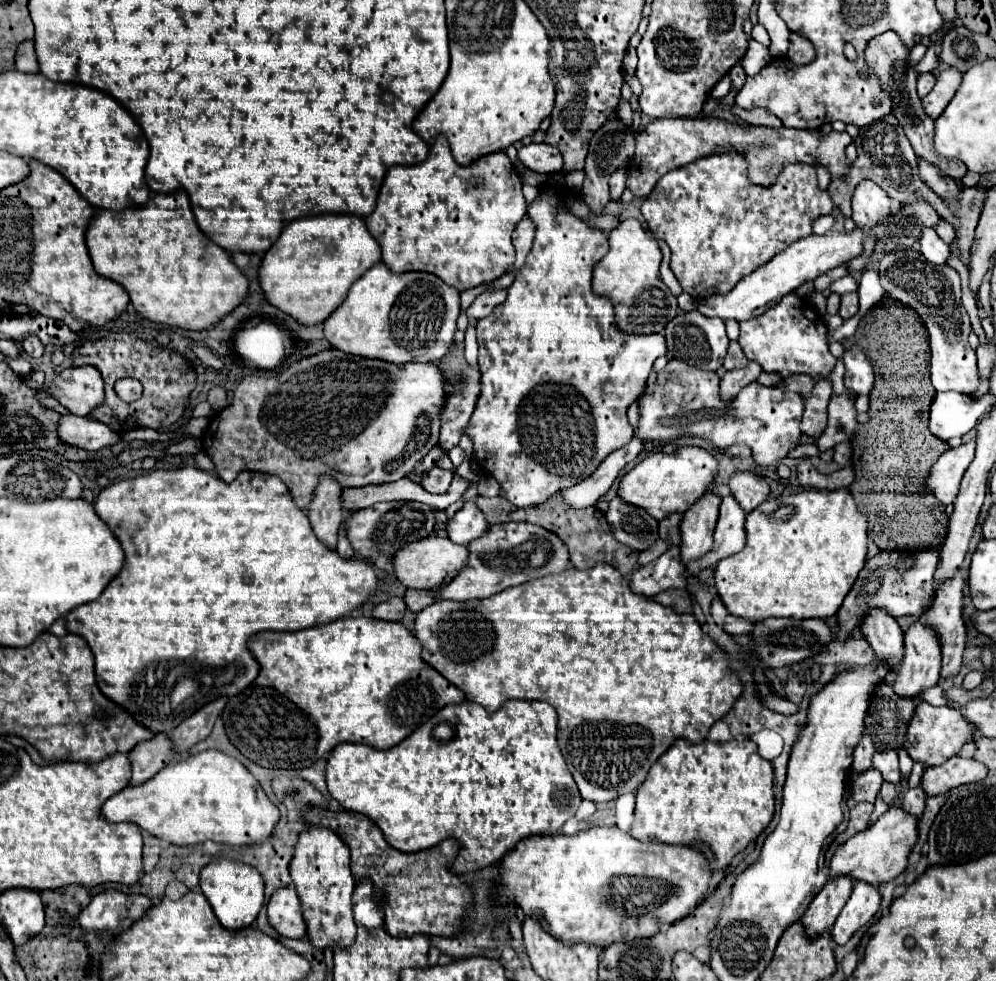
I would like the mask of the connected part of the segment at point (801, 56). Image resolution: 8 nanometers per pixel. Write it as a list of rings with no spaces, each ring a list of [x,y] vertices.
[[[791,33],[789,37],[789,51],[787,51],[787,57],[797,63],[797,65],[805,65],[805,63],[811,63],[813,57],[815,57],[815,49],[811,45],[809,39],[805,39],[803,35],[797,35],[797,33]]]

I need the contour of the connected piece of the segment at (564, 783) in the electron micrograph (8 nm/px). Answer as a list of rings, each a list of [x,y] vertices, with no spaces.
[[[471,701],[447,705],[437,717],[387,751],[365,743],[341,743],[327,761],[327,787],[345,809],[373,819],[387,843],[399,851],[417,853],[455,837],[461,843],[459,861],[453,861],[451,867],[455,873],[477,871],[501,861],[525,837],[557,833],[581,803],[557,745],[557,713],[545,701],[507,701],[495,713],[487,713]]]

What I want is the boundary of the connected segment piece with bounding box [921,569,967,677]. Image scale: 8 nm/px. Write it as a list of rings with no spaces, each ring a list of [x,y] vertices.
[[[959,569],[955,571],[955,575],[951,579],[945,579],[943,583],[939,583],[937,591],[935,591],[935,599],[933,599],[933,607],[929,607],[929,611],[925,611],[921,615],[921,623],[937,629],[939,639],[941,639],[941,649],[943,649],[943,667],[941,667],[941,677],[949,677],[955,675],[961,667],[961,655],[965,649],[965,641],[967,641],[967,629],[965,629],[965,621],[963,621],[963,599],[965,599],[965,571]]]

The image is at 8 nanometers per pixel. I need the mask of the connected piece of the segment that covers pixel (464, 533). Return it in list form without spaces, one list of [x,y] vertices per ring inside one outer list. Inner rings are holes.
[[[467,501],[457,513],[453,519],[447,521],[447,533],[449,533],[449,539],[453,543],[459,543],[459,545],[467,545],[471,543],[473,539],[479,539],[481,535],[485,535],[489,531],[489,521],[485,519],[483,511],[477,509],[475,503]]]

